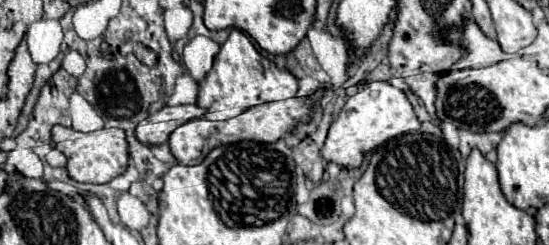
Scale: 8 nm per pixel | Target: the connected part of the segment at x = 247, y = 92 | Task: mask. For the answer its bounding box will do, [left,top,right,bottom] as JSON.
[198,29,298,121]

